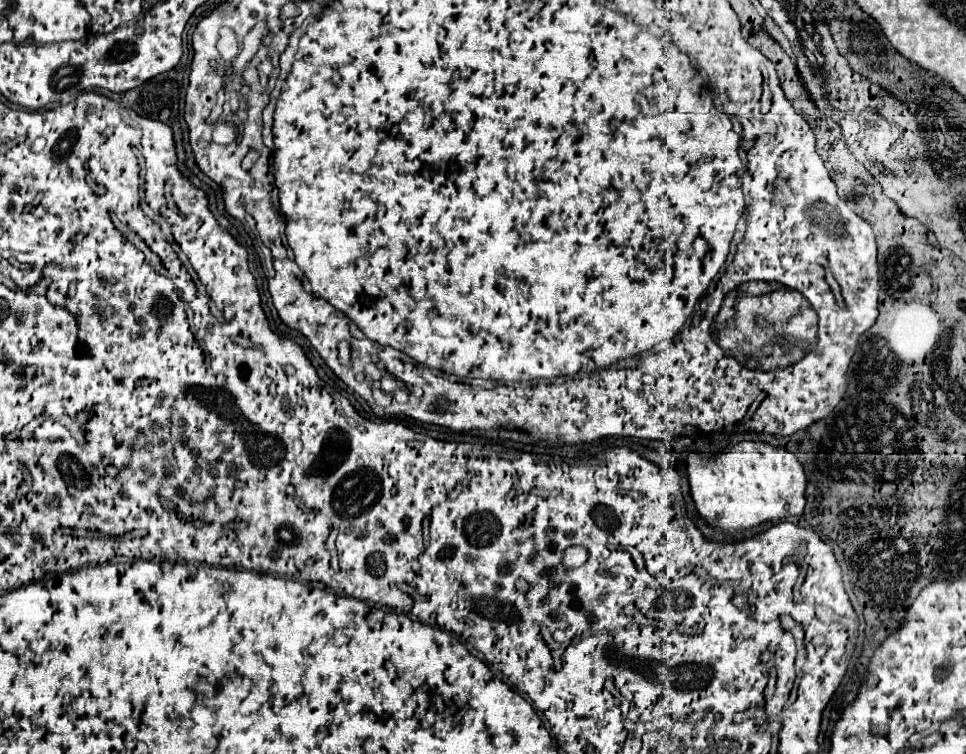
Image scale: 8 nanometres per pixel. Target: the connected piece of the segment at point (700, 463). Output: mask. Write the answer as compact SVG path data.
M739 442L711 458L693 456L687 460L687 476L701 518L709 526L717 520L725 534L745 532L771 520L801 516L805 508L807 480L803 466L791 452L763 442Z

